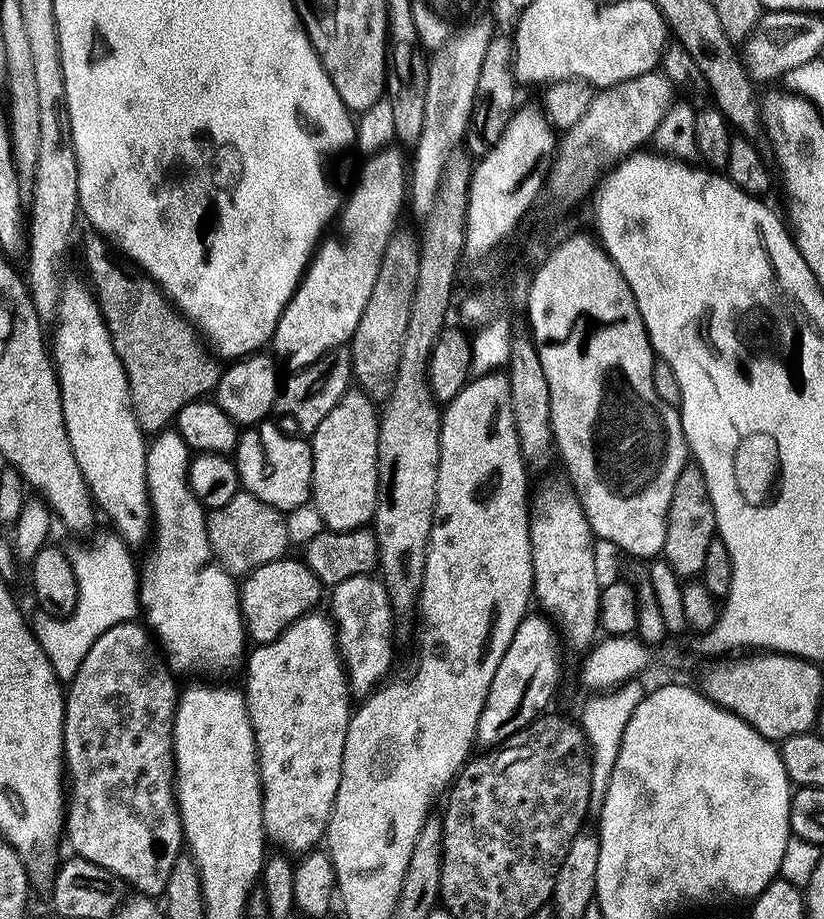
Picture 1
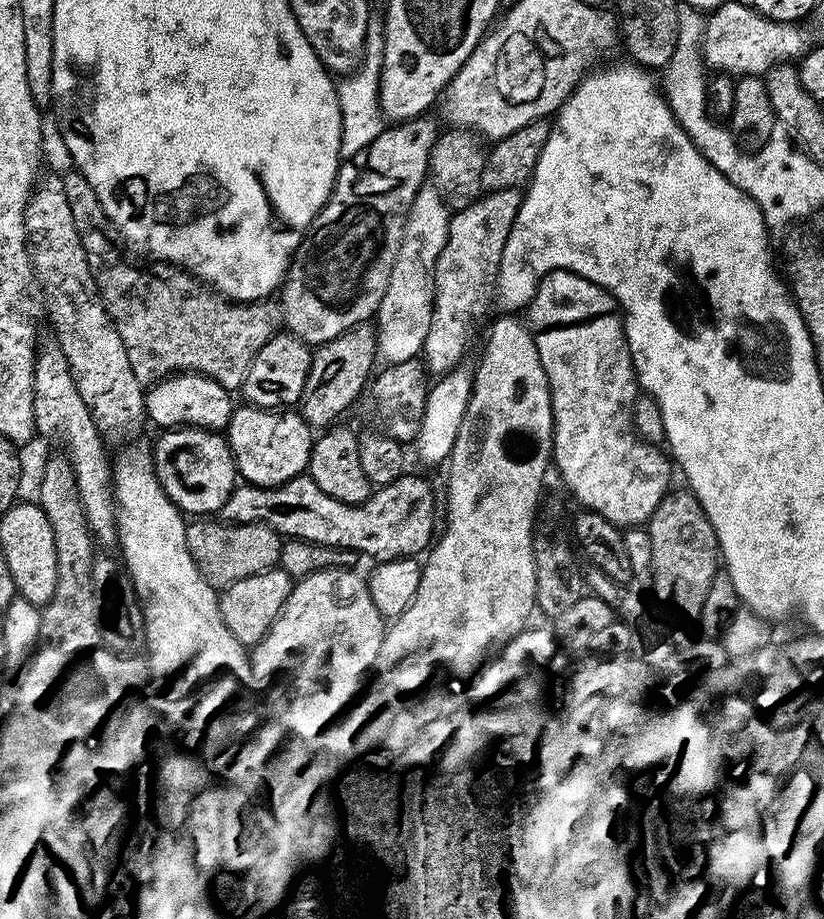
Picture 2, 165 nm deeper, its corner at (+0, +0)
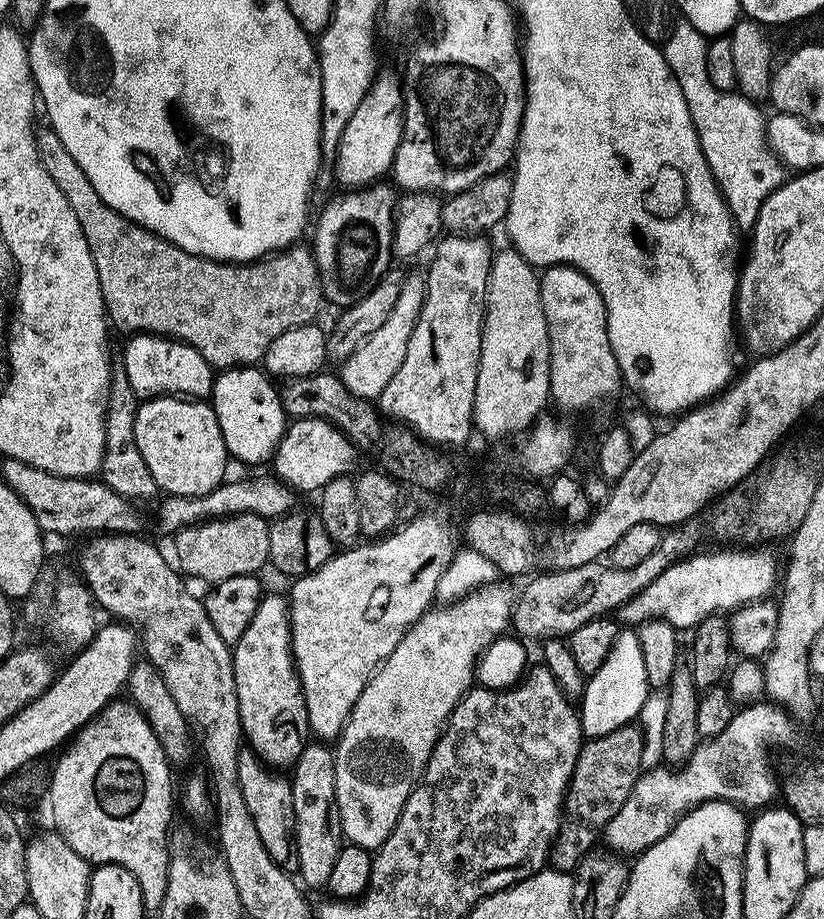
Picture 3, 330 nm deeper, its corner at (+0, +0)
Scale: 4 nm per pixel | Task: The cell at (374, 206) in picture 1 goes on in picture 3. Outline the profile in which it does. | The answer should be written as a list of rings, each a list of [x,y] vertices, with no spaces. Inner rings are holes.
[[[377,182],[343,194],[345,196],[330,201],[321,210],[314,251],[325,301],[329,305],[337,304],[340,310],[347,310],[390,271],[388,263],[394,260],[392,235],[396,229],[394,209],[398,204],[398,192],[391,183]]]

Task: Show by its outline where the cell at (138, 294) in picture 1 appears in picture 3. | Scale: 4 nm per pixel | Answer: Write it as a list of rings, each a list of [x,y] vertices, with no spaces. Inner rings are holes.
[[[37,131],[36,145],[42,164],[46,166],[46,174],[50,174],[50,178],[54,178],[54,183],[58,185],[58,190],[66,194],[66,202],[70,202],[70,210],[74,210],[78,226],[82,226],[82,234],[90,246],[93,260],[96,261],[98,282],[102,286],[109,321],[115,327],[117,324],[127,334],[166,336],[169,340],[181,340],[198,350],[198,354],[202,354],[202,358],[206,358],[206,362],[214,370],[242,368],[259,365],[280,334],[286,334],[288,330],[294,330],[303,324],[313,323],[320,307],[325,307],[324,287],[316,265],[316,254],[311,247],[293,246],[283,254],[273,254],[265,259],[243,264],[195,256],[161,236],[155,236],[102,202],[98,190],[90,186],[90,178],[86,178],[82,166],[74,162],[70,150],[62,146],[62,138],[58,138],[56,132]]]

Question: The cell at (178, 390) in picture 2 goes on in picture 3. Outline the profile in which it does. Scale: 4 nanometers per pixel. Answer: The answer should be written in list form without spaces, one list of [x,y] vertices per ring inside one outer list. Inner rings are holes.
[[[136,334],[129,340],[132,341],[124,348],[124,376],[128,379],[127,387],[141,401],[151,400],[153,396],[211,397],[214,369],[198,350],[166,336]]]

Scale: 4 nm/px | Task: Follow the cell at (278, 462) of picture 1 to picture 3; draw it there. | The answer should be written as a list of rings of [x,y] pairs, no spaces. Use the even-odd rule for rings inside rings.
[[[256,366],[229,368],[212,381],[210,403],[220,423],[224,445],[233,461],[264,464],[273,459],[290,423],[277,385],[272,385],[267,372]]]

